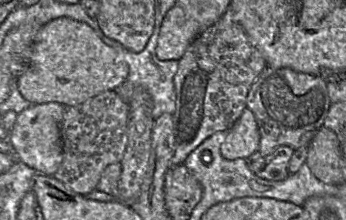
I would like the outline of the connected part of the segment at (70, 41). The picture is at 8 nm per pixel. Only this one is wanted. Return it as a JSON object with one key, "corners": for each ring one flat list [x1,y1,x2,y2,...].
{"corners":[[59,17,43,25,38,32,29,64,18,76,18,89,32,104,57,102,74,106,104,91,115,91,127,79,128,73,126,61,88,24]]}

